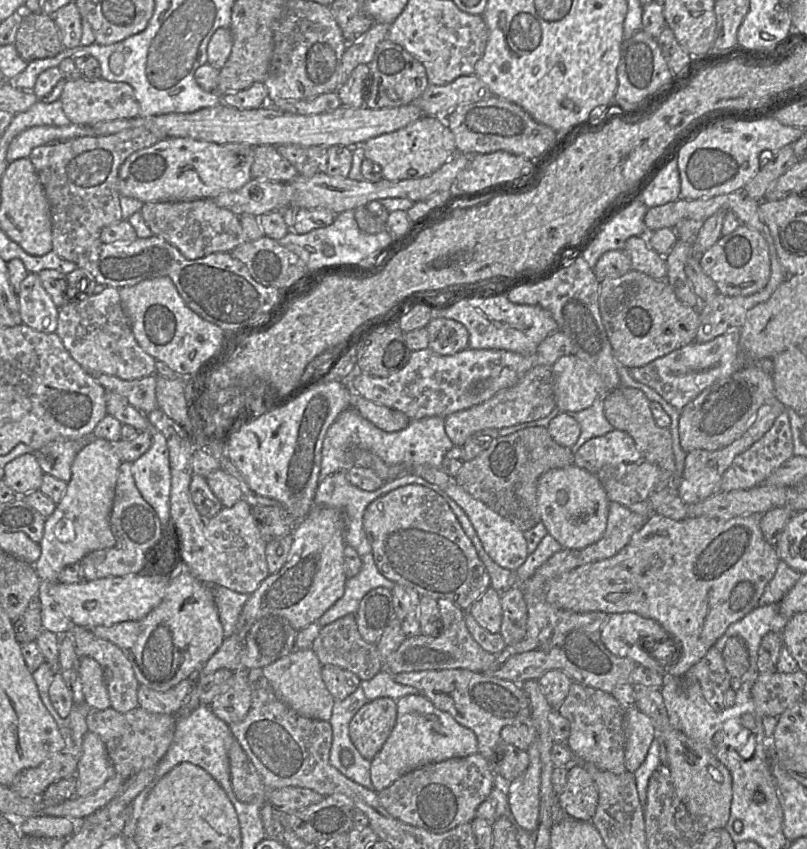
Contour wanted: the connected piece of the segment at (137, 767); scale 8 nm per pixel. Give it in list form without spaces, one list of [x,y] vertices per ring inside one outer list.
[[[139,706],[127,713],[111,707],[89,710],[86,717],[88,730],[103,741],[115,773],[124,781],[143,769],[156,767],[173,742],[176,721],[175,715],[151,713]]]

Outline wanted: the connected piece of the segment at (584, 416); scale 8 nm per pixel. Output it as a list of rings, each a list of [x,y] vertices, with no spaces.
[[[598,397],[588,408],[568,414],[579,423],[581,430],[577,442],[571,447],[574,453],[576,453],[588,439],[603,436],[614,430],[614,427],[608,422],[604,415],[602,397]]]

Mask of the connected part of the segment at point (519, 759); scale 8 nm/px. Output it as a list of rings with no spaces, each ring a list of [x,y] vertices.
[[[501,740],[494,755],[496,755],[494,773],[500,775],[505,783],[510,783],[519,778],[529,765],[527,751],[518,749],[510,744],[502,743]]]

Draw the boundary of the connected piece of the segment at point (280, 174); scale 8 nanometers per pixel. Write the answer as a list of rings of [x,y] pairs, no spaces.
[[[260,145],[253,148],[254,160],[250,170],[252,178],[289,182],[299,175],[296,168],[278,153],[276,147]]]

